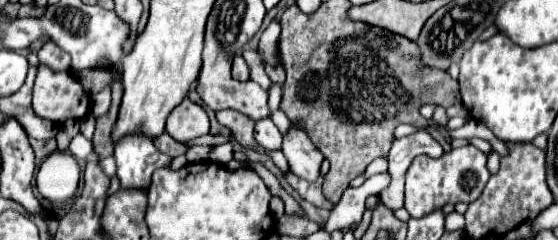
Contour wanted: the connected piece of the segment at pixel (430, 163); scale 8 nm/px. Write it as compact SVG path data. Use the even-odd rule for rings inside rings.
M472 145L446 151L440 159L420 155L406 171L406 211L412 217L424 217L446 203L472 203L486 187L490 171L486 167L486 153Z

